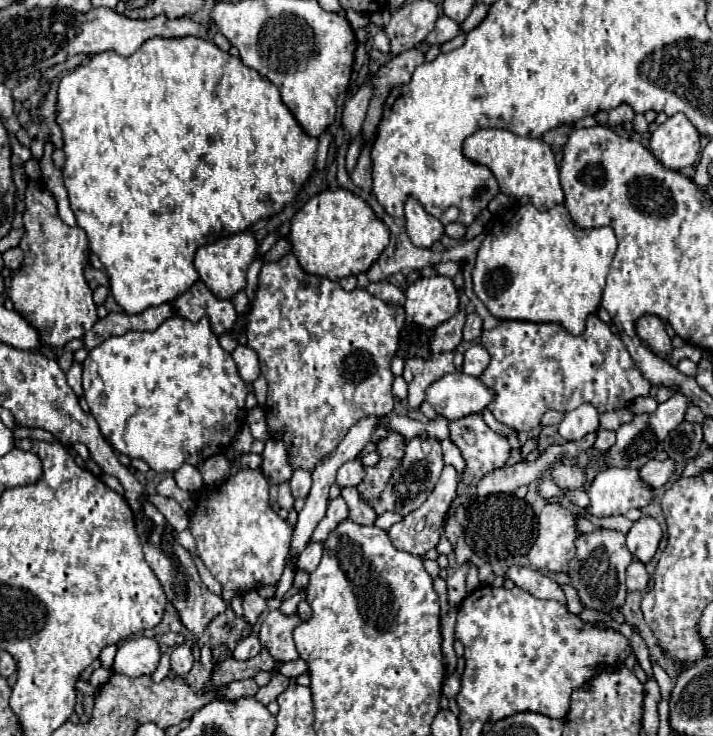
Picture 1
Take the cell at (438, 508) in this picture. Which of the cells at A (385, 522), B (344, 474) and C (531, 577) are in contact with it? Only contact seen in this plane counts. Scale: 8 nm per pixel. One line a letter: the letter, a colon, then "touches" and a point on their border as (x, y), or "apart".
A: touches (394, 523)
B: apart
C: apart

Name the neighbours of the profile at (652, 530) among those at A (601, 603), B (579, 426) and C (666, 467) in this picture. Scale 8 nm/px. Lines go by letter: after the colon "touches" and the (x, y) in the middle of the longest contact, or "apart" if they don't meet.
A: touches (627, 547)
B: apart
C: apart

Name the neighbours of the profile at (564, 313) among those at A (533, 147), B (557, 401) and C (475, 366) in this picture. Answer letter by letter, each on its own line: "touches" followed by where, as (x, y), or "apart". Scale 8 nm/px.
A: touches (539, 209)
B: touches (552, 322)
C: apart

